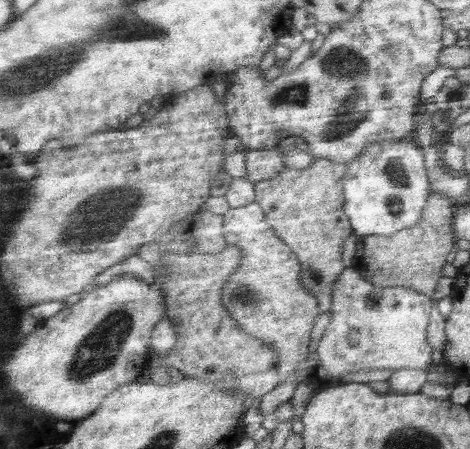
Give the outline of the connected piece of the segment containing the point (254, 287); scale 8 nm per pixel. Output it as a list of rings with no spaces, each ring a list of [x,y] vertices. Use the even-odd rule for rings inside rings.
[[[254,201],[242,208],[231,208],[225,214],[225,235],[230,245],[242,247],[242,263],[240,271],[230,278],[224,288],[224,302],[240,321],[242,331],[268,341],[272,349],[278,353],[278,368],[280,376],[278,384],[286,382],[288,376],[296,376],[296,386],[310,386],[316,392],[319,389],[350,382],[369,383],[366,372],[358,372],[342,378],[330,377],[320,368],[320,357],[317,351],[310,352],[312,330],[319,318],[318,297],[304,287],[301,280],[301,259],[294,254],[292,247],[267,223],[262,207]]]

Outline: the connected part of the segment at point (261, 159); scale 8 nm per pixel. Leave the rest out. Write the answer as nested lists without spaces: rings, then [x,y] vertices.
[[[247,150],[246,174],[244,178],[257,184],[276,176],[284,167],[284,160],[276,150]]]

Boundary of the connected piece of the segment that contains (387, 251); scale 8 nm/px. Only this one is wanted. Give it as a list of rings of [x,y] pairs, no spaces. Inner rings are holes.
[[[433,194],[426,200],[420,220],[410,228],[390,236],[378,234],[361,237],[357,241],[355,264],[351,267],[376,286],[382,288],[404,286],[431,297],[436,289],[436,281],[443,276],[440,274],[440,268],[444,266],[446,256],[454,248],[454,230],[452,230],[454,214],[452,206],[448,206],[446,200],[448,198],[445,196]]]

